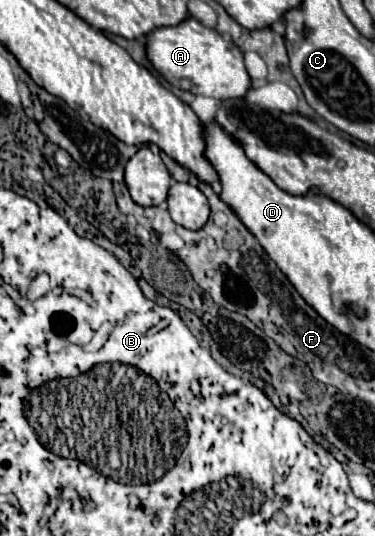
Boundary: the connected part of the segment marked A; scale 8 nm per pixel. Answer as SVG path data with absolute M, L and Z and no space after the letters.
M187 18L177 26L157 28L151 32L147 38L147 56L171 86L193 94L229 100L243 98L251 88L243 52L233 42L223 40L215 28L203 26L197 18Z

